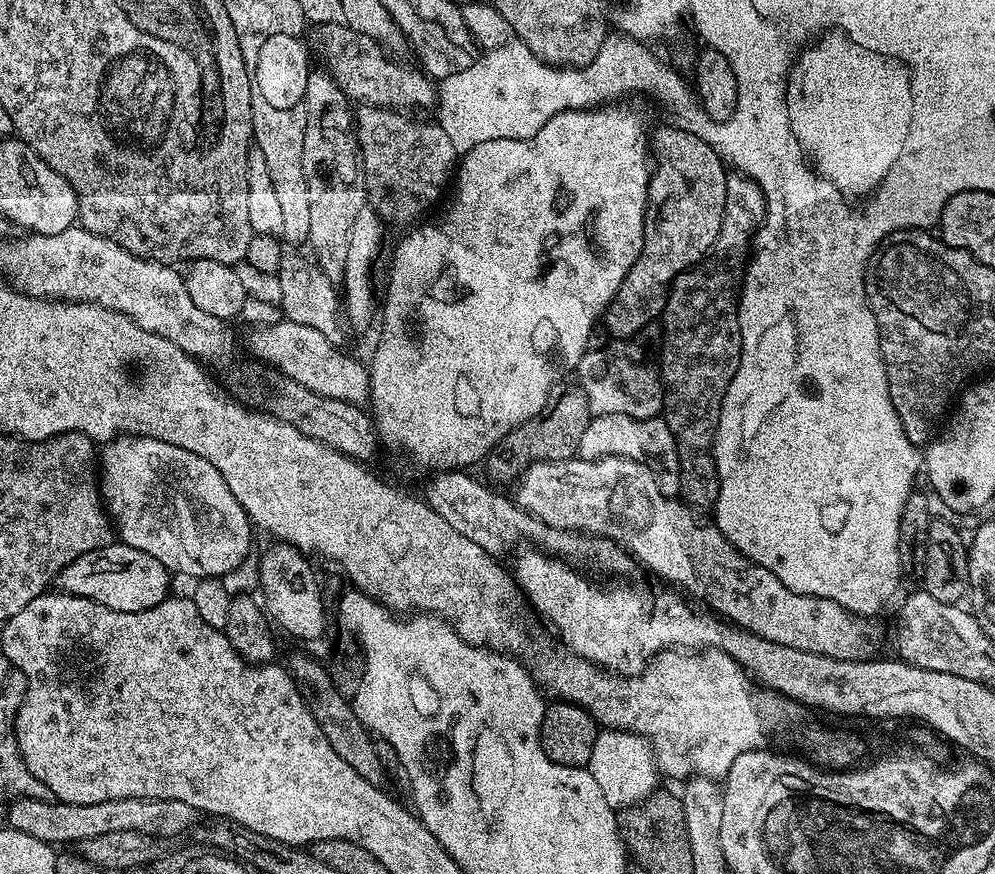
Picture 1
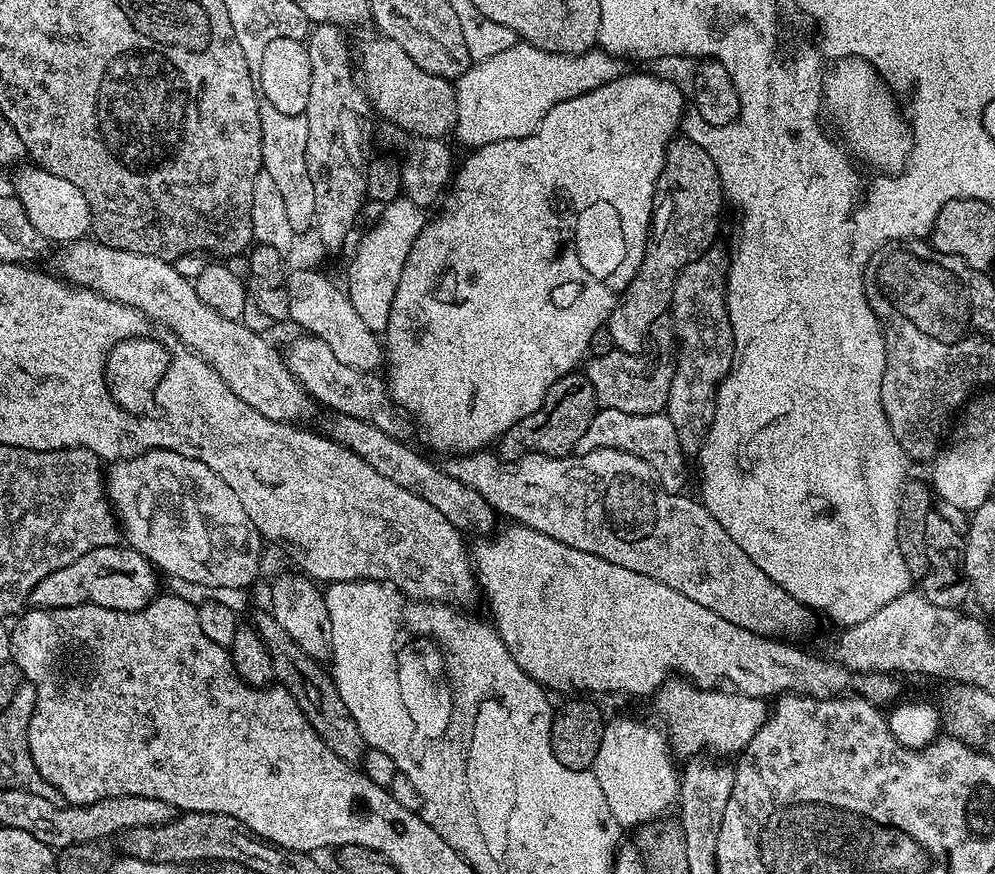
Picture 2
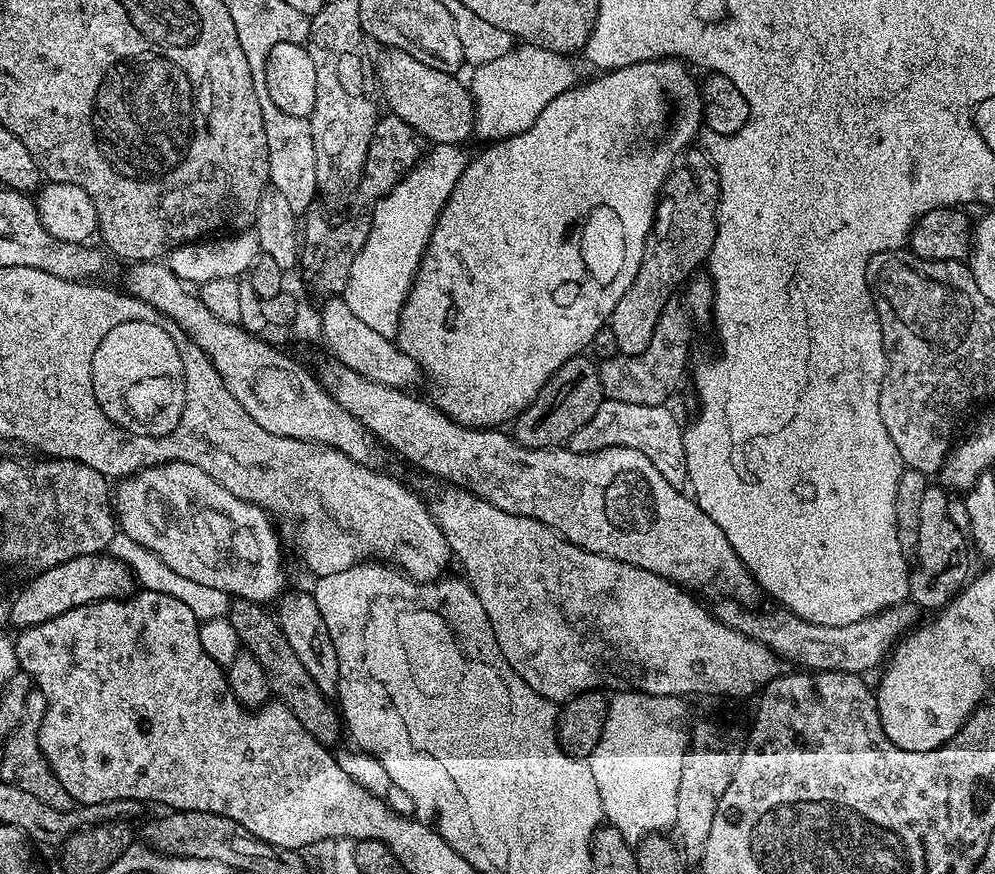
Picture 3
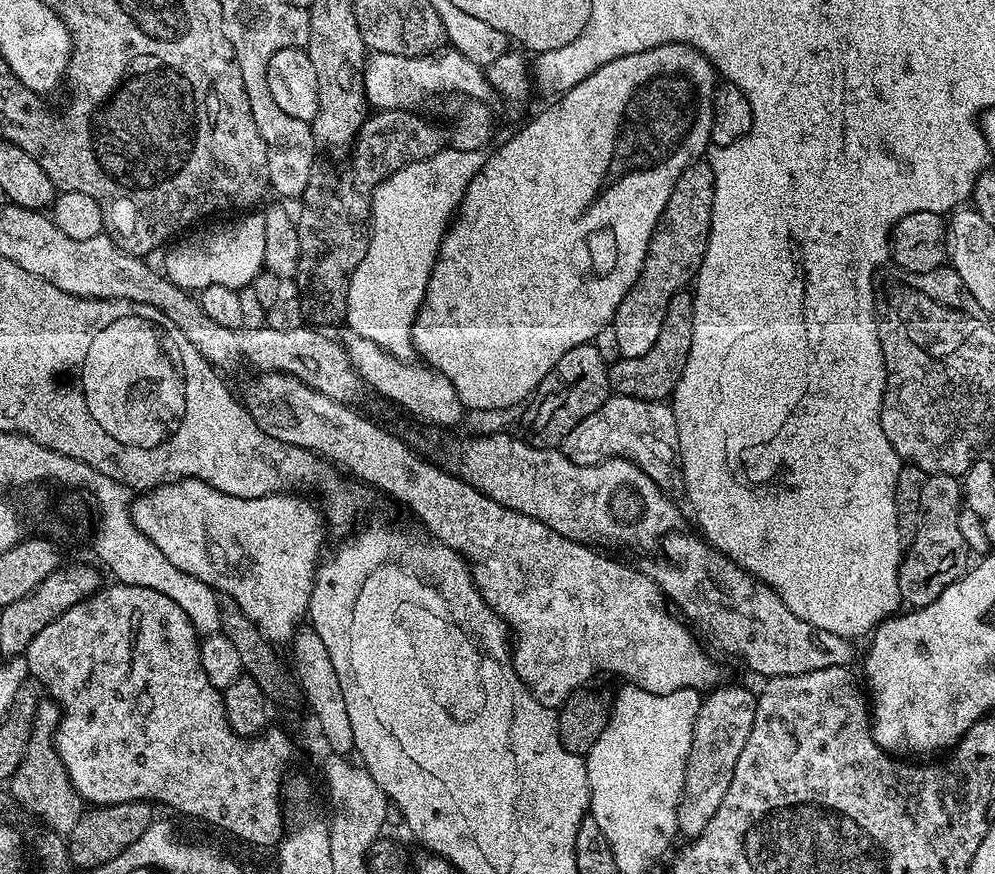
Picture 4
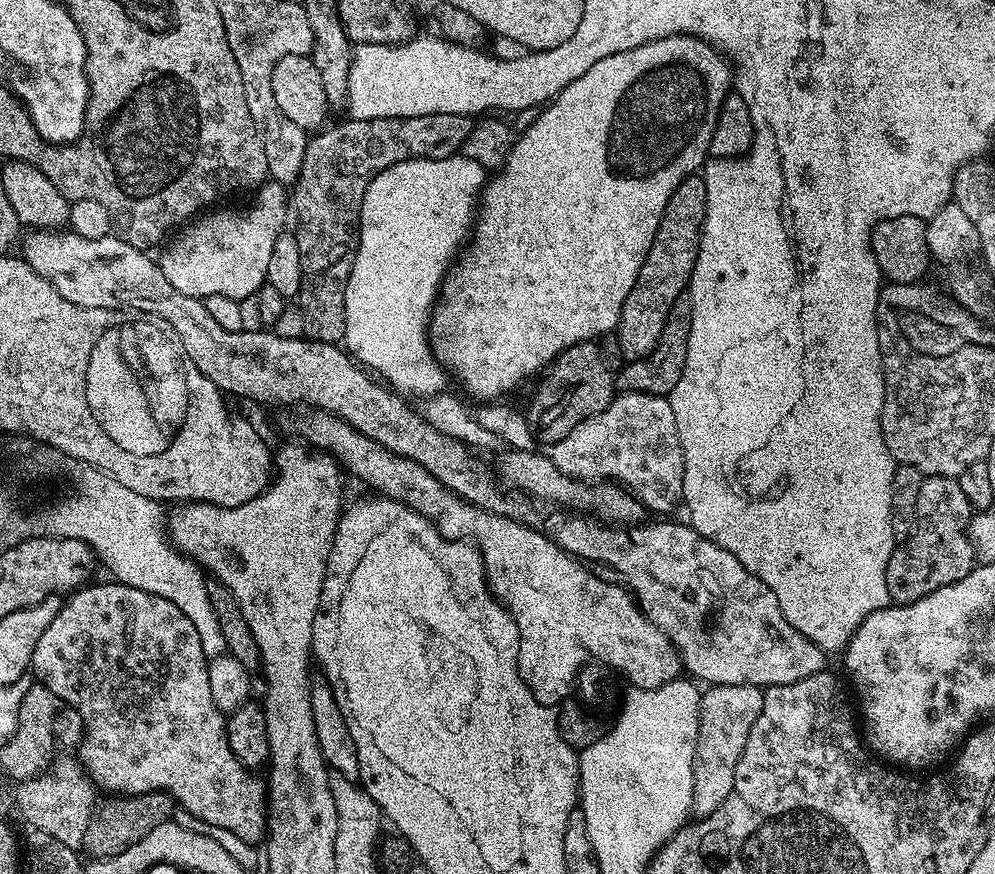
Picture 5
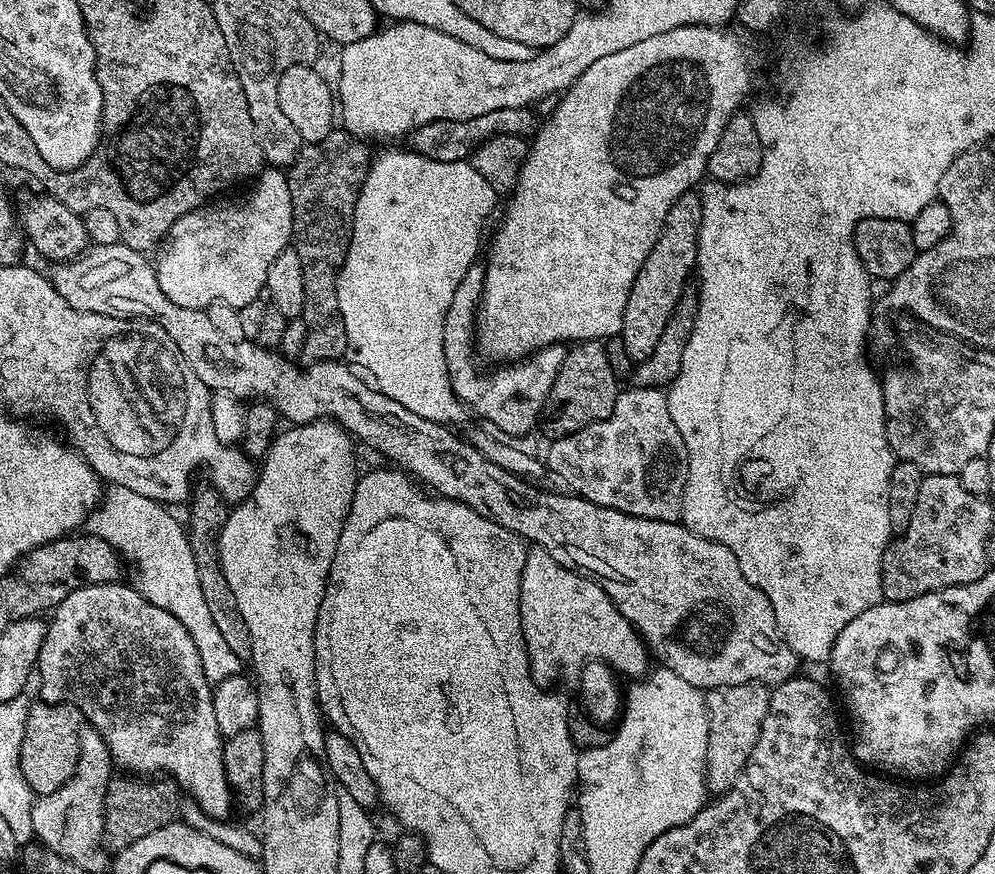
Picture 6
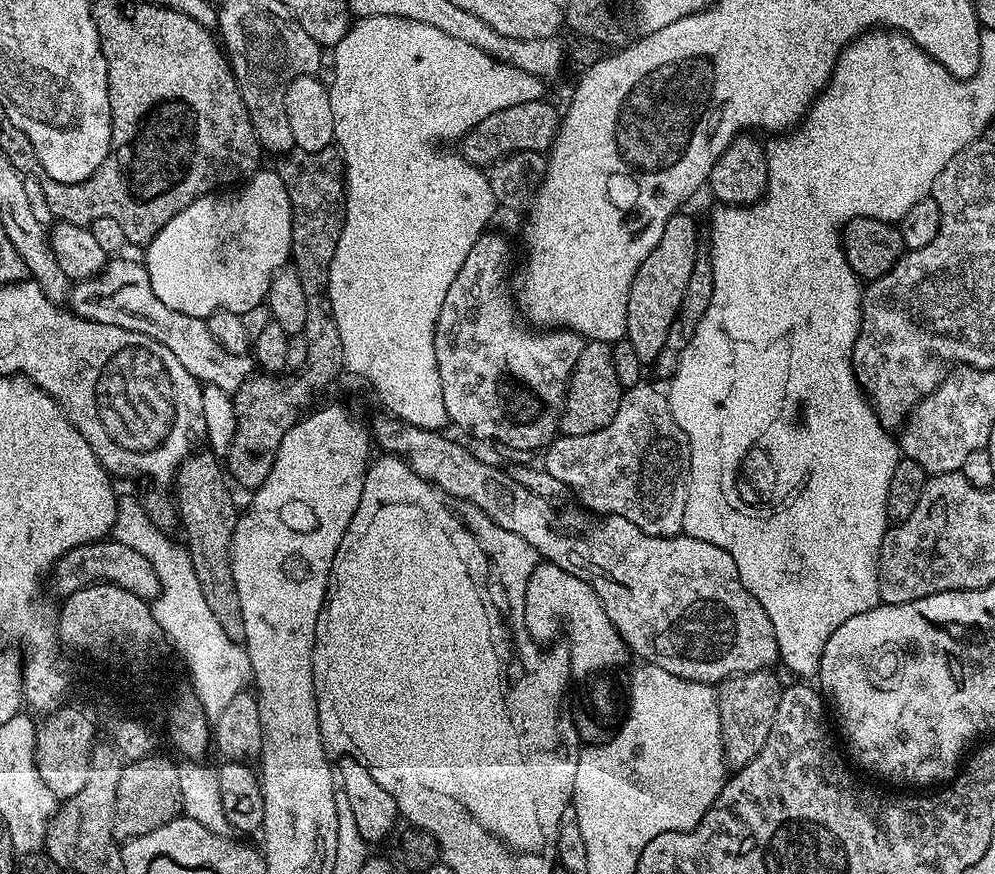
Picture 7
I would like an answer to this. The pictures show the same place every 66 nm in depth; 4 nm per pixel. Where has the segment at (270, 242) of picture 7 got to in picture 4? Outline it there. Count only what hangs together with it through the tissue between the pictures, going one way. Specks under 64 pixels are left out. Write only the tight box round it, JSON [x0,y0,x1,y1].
[163,214,266,290]

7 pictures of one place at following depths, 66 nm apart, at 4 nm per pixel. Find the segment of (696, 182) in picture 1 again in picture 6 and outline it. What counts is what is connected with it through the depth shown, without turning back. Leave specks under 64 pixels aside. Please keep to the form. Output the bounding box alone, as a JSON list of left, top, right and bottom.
[619,191,702,362]

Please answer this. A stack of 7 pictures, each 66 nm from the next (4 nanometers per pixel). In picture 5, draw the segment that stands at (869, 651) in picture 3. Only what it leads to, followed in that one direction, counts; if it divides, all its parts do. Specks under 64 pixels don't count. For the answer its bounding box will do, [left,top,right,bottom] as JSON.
[542,510,826,690]

